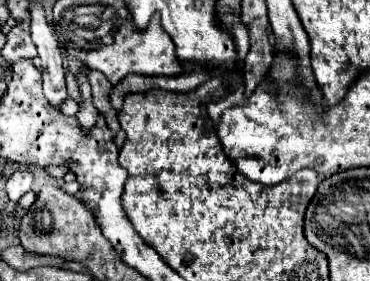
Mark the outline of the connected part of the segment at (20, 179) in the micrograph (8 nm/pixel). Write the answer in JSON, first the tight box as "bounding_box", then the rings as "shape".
{"bounding_box":[6,172,32,202],"shape":[[[14,172],[8,182],[6,182],[6,192],[8,192],[8,198],[12,202],[18,202],[32,186],[32,174],[30,172]]]}

